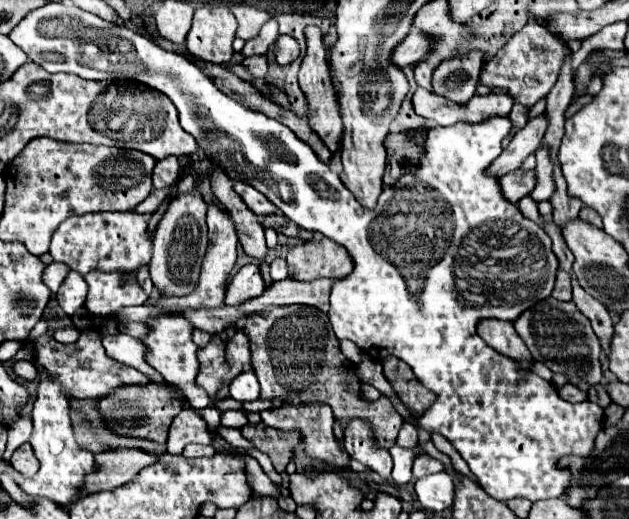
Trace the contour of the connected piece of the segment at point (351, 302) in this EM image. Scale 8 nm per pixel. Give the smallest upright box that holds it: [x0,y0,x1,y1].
[101,39,603,503]

